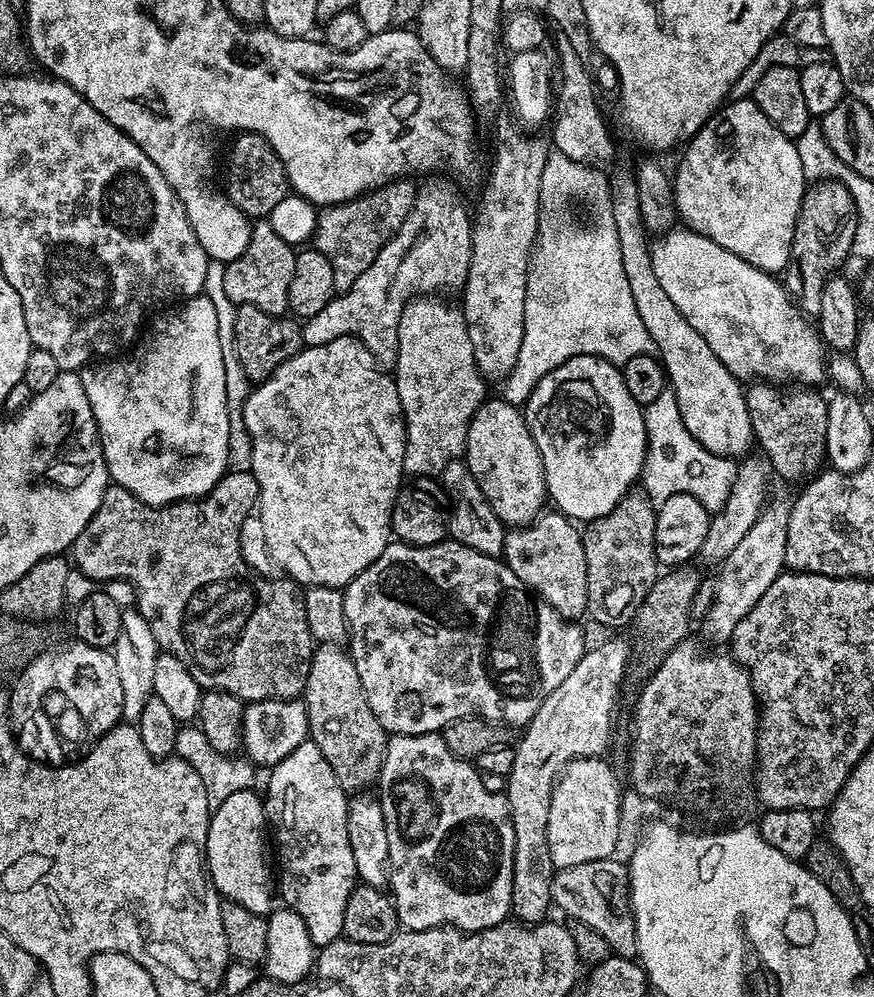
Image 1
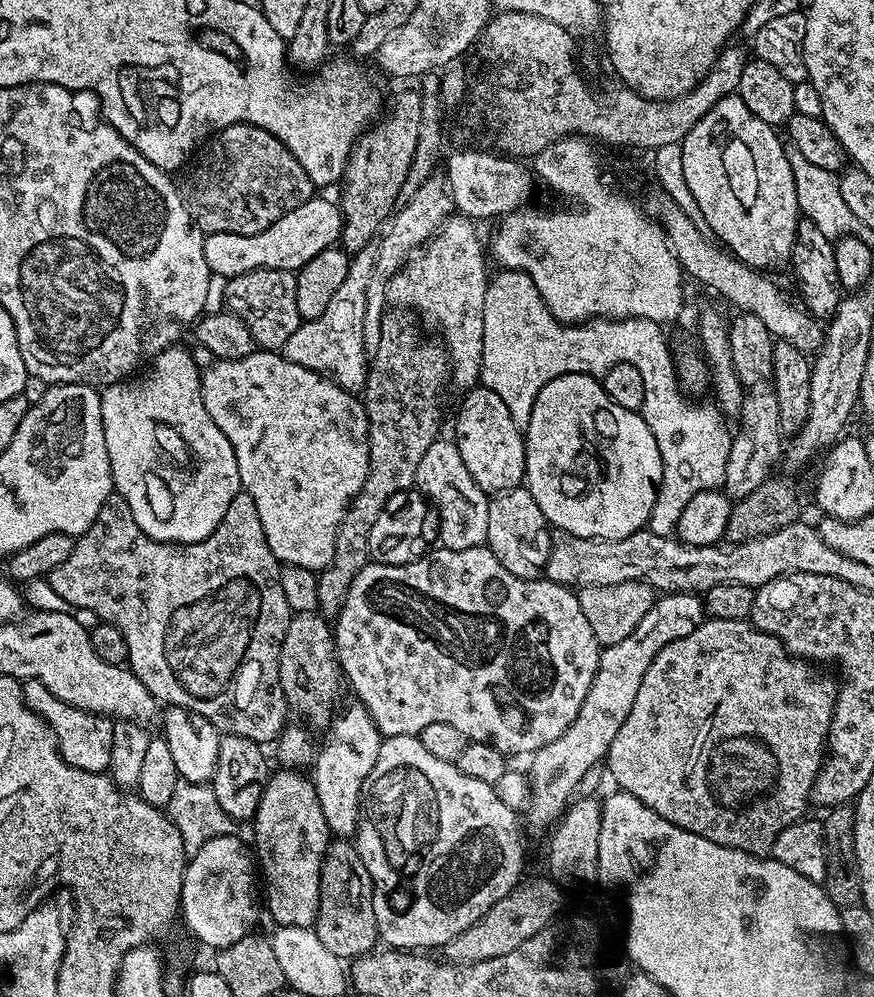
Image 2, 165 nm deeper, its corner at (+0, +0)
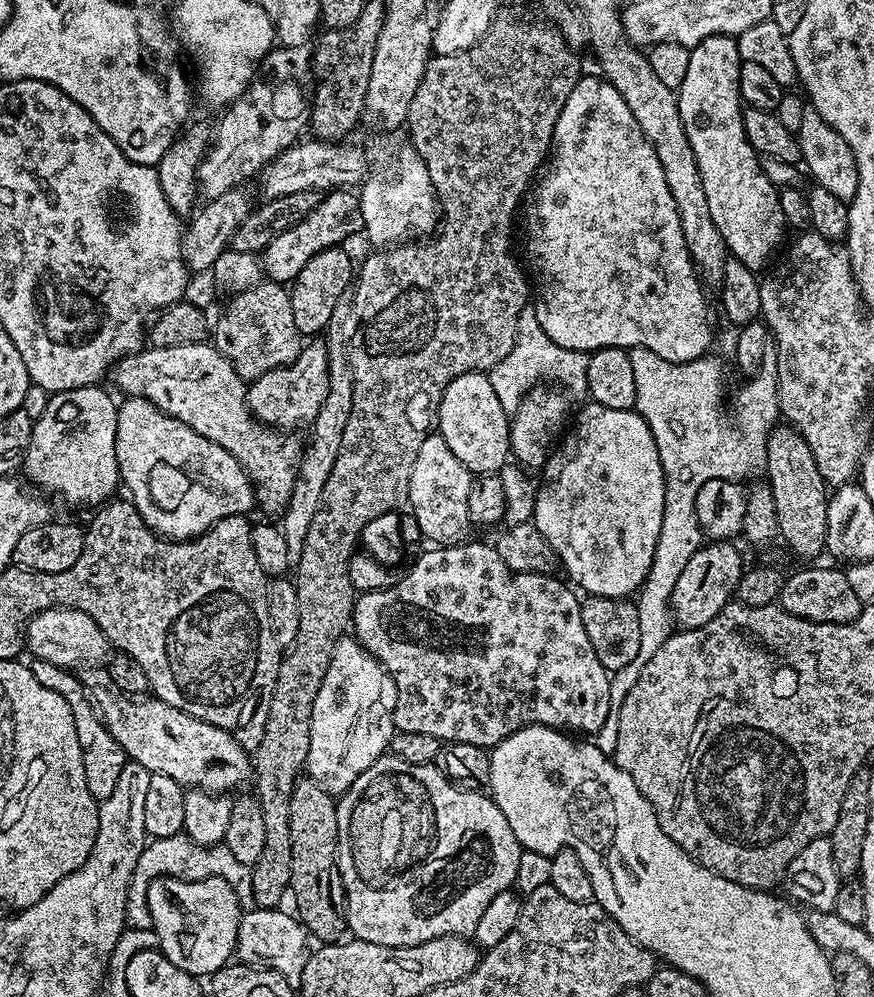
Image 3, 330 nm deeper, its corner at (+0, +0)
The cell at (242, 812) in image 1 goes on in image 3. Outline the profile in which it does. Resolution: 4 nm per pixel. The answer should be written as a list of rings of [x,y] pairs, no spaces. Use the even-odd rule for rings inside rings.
[[[207,877],[198,881],[175,881],[176,888],[168,888],[167,879],[153,879],[149,882],[146,891],[146,909],[152,919],[152,931],[156,933],[156,943],[159,951],[178,970],[186,970],[191,976],[197,978],[211,977],[212,973],[233,959],[236,951],[236,938],[238,936],[239,922],[242,909],[234,890],[227,881],[221,877]]]

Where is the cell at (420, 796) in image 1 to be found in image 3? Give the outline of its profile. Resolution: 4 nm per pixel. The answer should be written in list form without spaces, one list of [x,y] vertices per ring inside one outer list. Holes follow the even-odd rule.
[[[393,754],[380,757],[354,786],[350,786],[339,797],[336,805],[338,814],[338,846],[336,847],[336,864],[340,868],[340,877],[344,883],[346,901],[346,928],[355,939],[362,942],[374,942],[378,946],[418,946],[422,942],[430,942],[443,936],[471,937],[478,926],[478,918],[486,914],[486,906],[498,898],[498,894],[509,891],[513,887],[516,875],[520,872],[520,856],[522,849],[518,838],[514,838],[514,830],[510,830],[510,822],[506,822],[506,814],[498,810],[491,795],[483,791],[471,792],[459,788],[448,780],[435,763],[414,765]]]

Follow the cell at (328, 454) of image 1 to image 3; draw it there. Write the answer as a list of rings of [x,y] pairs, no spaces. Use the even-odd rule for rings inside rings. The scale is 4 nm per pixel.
[[[201,342],[198,344],[187,344],[186,346],[166,346],[165,348],[145,347],[136,353],[135,356],[124,356],[120,359],[120,363],[114,369],[114,377],[116,376],[116,384],[124,391],[125,397],[143,396],[145,400],[151,400],[156,407],[163,410],[165,416],[173,416],[178,418],[178,422],[182,422],[186,426],[190,426],[190,430],[194,430],[198,434],[202,434],[202,438],[206,438],[210,442],[214,442],[218,446],[222,446],[234,459],[244,468],[244,473],[248,475],[248,479],[252,482],[252,487],[256,493],[256,504],[264,512],[283,513],[291,500],[291,492],[294,490],[295,480],[297,478],[297,469],[300,466],[302,453],[302,444],[295,440],[295,435],[281,434],[277,429],[259,421],[252,415],[252,411],[248,409],[248,393],[246,391],[246,381],[239,376],[234,370],[234,366],[224,357],[221,352],[211,343]]]

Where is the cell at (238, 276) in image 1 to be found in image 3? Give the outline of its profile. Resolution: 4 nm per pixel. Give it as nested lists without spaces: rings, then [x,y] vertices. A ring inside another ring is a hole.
[[[280,282],[253,283],[245,292],[237,292],[224,312],[224,317],[214,324],[214,346],[234,366],[236,373],[246,382],[257,380],[275,368],[285,368],[294,358],[298,358],[302,347],[302,337],[298,326],[294,326],[294,309],[290,307],[290,291]]]

